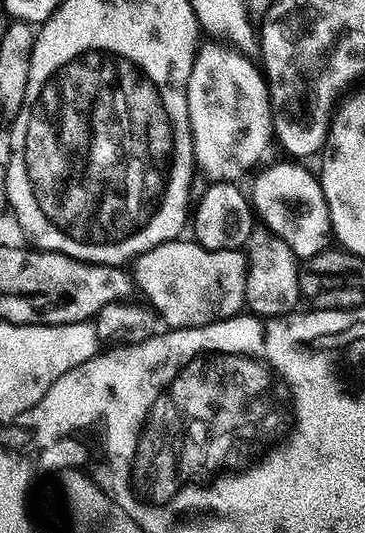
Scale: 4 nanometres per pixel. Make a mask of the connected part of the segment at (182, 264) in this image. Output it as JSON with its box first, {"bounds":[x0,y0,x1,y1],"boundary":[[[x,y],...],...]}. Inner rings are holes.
{"bounds":[132,239,246,329],"boundary":[[[193,239],[169,240],[148,250],[132,264],[132,275],[137,291],[147,296],[149,307],[160,313],[171,329],[199,328],[217,320],[229,320],[243,311],[246,303],[246,253],[232,250],[208,250]]]}

